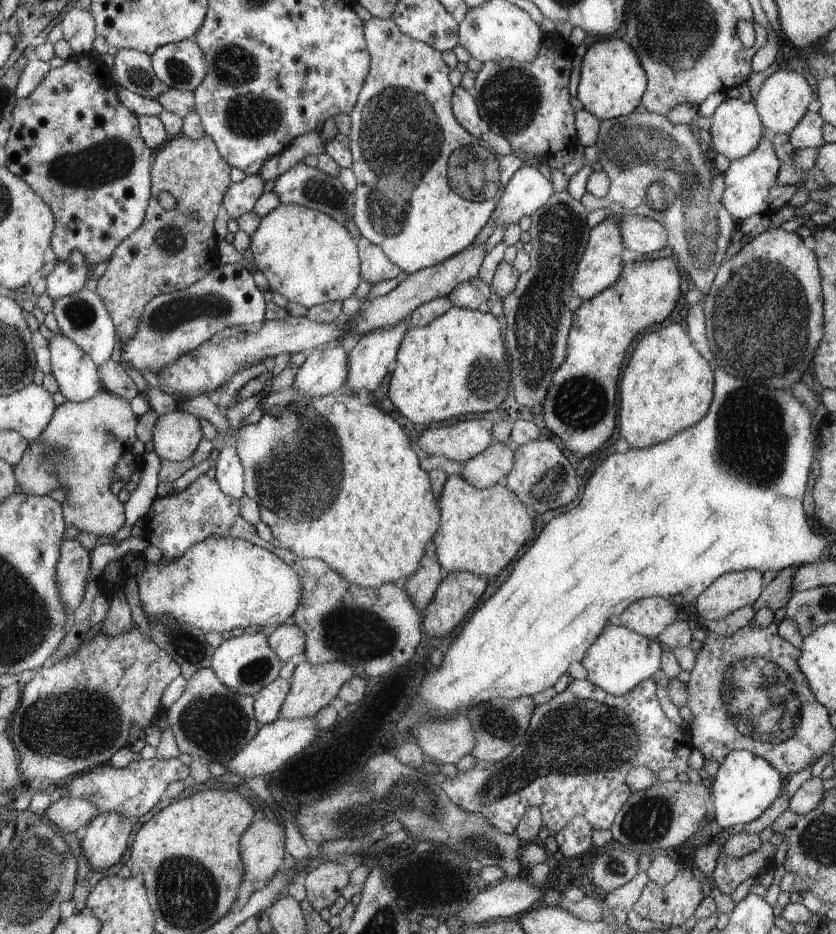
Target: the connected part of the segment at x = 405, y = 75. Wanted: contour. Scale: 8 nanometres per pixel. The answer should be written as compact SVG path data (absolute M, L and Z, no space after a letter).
M370 18L363 22L364 36L367 42L367 49L371 56L371 70L367 75L366 82L363 83L363 90L359 95L358 102L355 108L350 112L351 129L349 134L349 147L354 156L352 163L352 172L356 175L357 185L353 192L354 199L352 204L353 220L358 227L360 237L380 246L386 258L400 268L400 270L409 274L422 271L425 268L430 268L435 264L443 263L446 259L451 259L459 252L466 250L476 240L476 236L480 234L482 228L488 220L494 215L495 208L499 204L504 188L512 175L525 164L520 157L514 153L508 155L499 155L487 144L487 141L481 137L472 136L466 132L452 112L452 94L454 94L454 86L450 84L450 68L446 66L446 62L442 60L442 54L436 52L436 49L431 48L428 44L413 40L404 34L392 19Z

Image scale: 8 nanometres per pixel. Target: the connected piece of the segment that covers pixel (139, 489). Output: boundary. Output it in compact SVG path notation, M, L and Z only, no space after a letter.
M145 451L143 456L142 477L138 482L138 486L136 486L136 490L130 493L130 498L124 503L124 508L127 508L127 523L124 524L124 528L120 528L115 533L113 544L118 544L131 536L131 532L144 520L145 514L152 506L152 502L156 500L157 488L160 484L158 472L163 460L154 451Z

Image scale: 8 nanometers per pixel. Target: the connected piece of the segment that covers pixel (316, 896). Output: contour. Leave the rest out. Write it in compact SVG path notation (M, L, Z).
M324 861L314 866L304 882L307 902L320 913L342 896L343 888L349 884L348 870L336 861Z

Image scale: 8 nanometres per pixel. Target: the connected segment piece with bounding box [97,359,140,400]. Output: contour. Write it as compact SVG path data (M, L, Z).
M110 359L104 364L97 365L97 368L103 390L126 400L132 400L139 394L137 384L126 373L120 362Z

